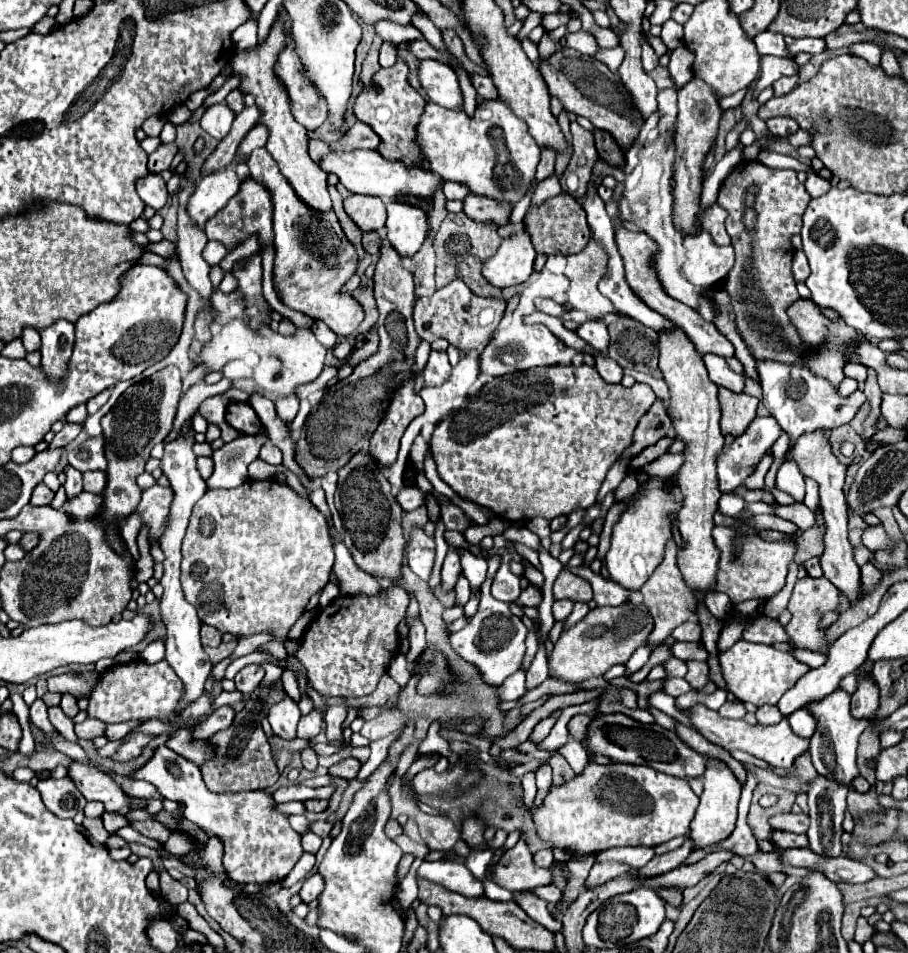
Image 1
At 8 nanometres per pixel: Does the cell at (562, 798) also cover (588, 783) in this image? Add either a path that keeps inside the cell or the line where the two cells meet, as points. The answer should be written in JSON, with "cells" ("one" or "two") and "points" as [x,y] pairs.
{"cells":"one","points":[[576,795]]}

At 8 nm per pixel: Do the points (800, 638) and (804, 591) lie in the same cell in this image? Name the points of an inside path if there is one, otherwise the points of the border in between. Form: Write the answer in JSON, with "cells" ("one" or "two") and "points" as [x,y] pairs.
{"cells":"one","points":[[810,613]]}

